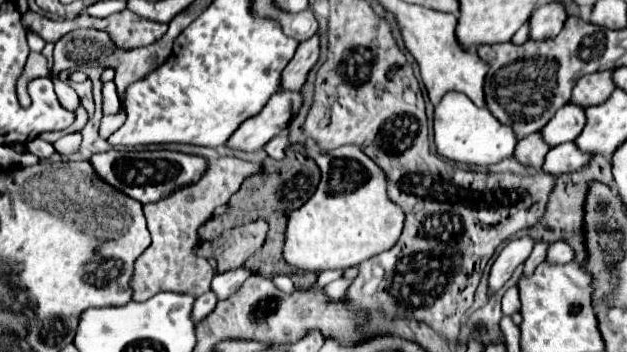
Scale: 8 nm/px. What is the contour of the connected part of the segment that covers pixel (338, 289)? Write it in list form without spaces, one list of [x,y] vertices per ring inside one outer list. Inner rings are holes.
[[[340,277],[338,281],[334,281],[334,283],[330,283],[330,285],[324,287],[324,295],[328,299],[332,299],[332,301],[338,301],[340,295],[344,295],[344,291],[348,289],[348,285],[350,285],[350,281],[344,279],[344,277]]]

